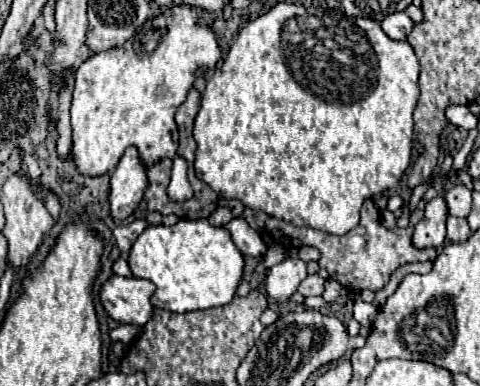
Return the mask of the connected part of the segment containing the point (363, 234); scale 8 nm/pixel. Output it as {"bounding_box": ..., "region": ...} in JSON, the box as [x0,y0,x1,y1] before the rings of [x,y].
{"bounding_box":[266,200,436,292],"region":[[[366,200],[362,204],[360,210],[360,224],[350,232],[342,235],[326,234],[314,228],[298,228],[292,226],[284,220],[278,218],[268,218],[266,220],[266,230],[272,234],[272,238],[278,244],[284,244],[284,248],[292,250],[292,248],[300,248],[300,246],[314,246],[320,252],[320,268],[324,268],[328,272],[328,276],[336,282],[340,282],[346,290],[350,292],[362,292],[362,290],[382,290],[390,278],[390,274],[402,266],[402,264],[410,264],[410,262],[432,262],[436,260],[436,250],[434,248],[426,248],[426,250],[418,250],[412,246],[412,232],[414,226],[422,220],[424,212],[416,210],[410,218],[410,226],[408,228],[394,228],[388,230],[382,226],[380,211],[372,200]]]}

